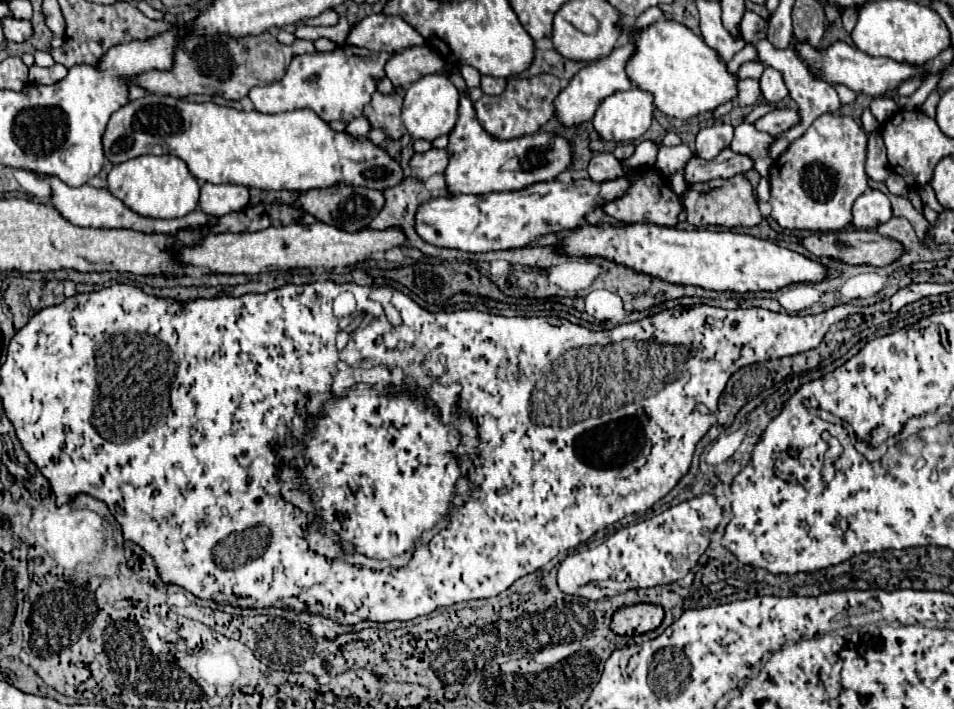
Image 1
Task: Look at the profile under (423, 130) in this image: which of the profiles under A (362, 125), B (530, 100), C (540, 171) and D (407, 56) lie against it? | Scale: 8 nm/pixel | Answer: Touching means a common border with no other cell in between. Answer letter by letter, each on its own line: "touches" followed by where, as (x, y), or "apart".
A: apart
B: apart
C: touches (456, 115)
D: touches (422, 77)

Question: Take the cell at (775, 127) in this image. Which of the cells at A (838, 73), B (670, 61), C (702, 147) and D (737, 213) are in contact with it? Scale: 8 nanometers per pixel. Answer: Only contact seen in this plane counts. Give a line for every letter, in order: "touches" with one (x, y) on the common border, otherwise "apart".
A: apart
B: apart
C: apart
D: apart

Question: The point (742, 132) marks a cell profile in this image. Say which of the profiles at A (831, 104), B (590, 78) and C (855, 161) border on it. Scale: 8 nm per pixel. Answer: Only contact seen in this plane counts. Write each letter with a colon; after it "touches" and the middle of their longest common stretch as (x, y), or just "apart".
A: touches (770, 149)
B: apart
C: touches (769, 168)

